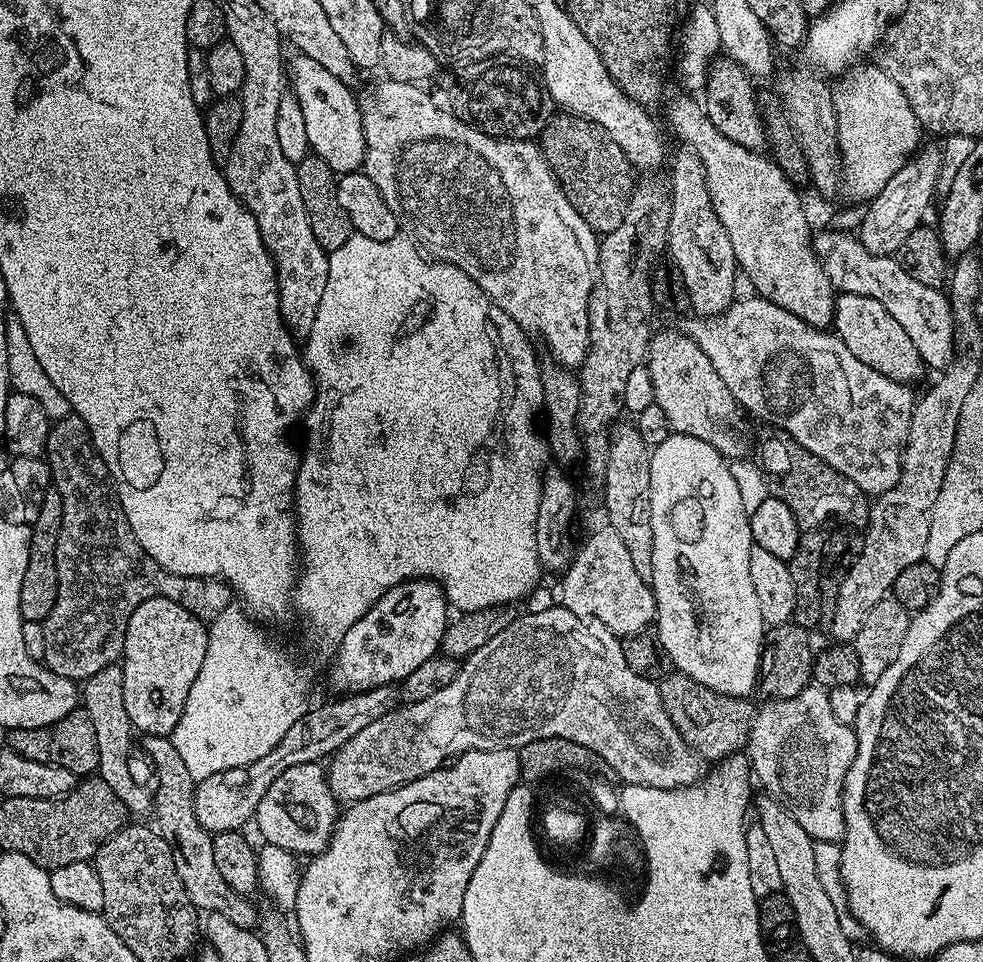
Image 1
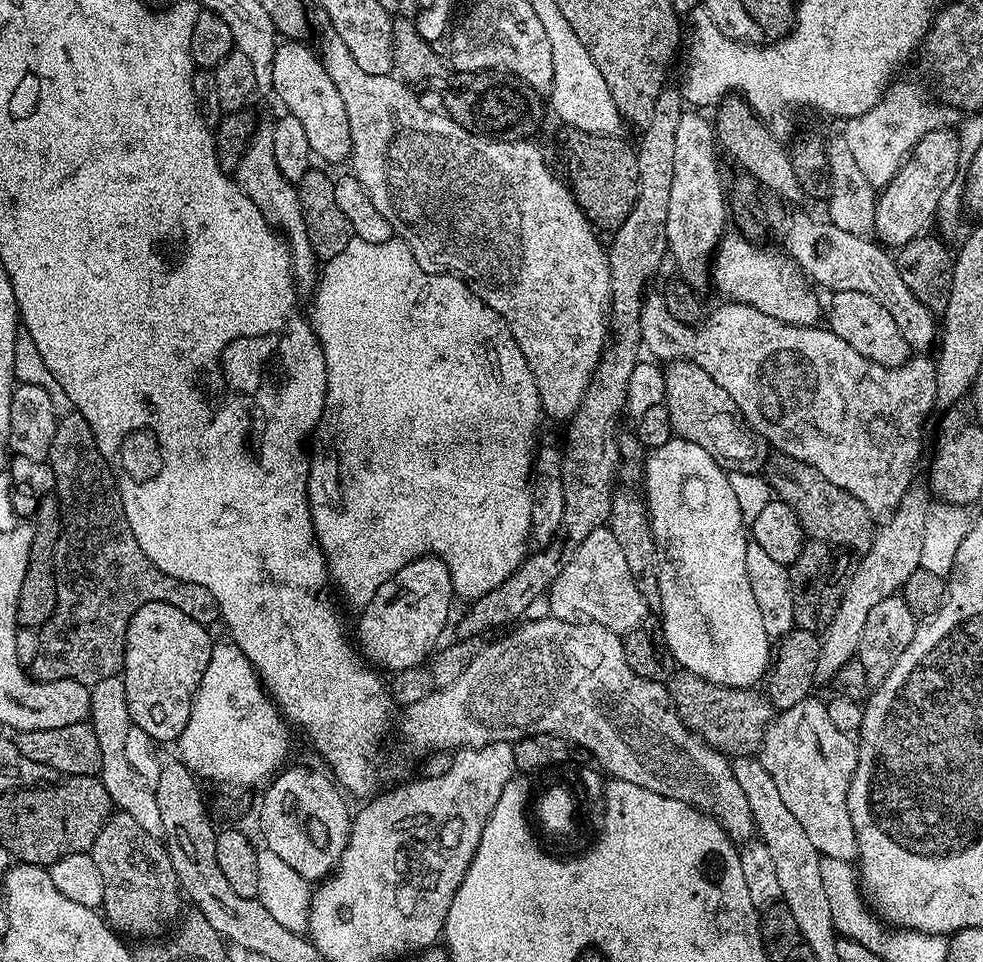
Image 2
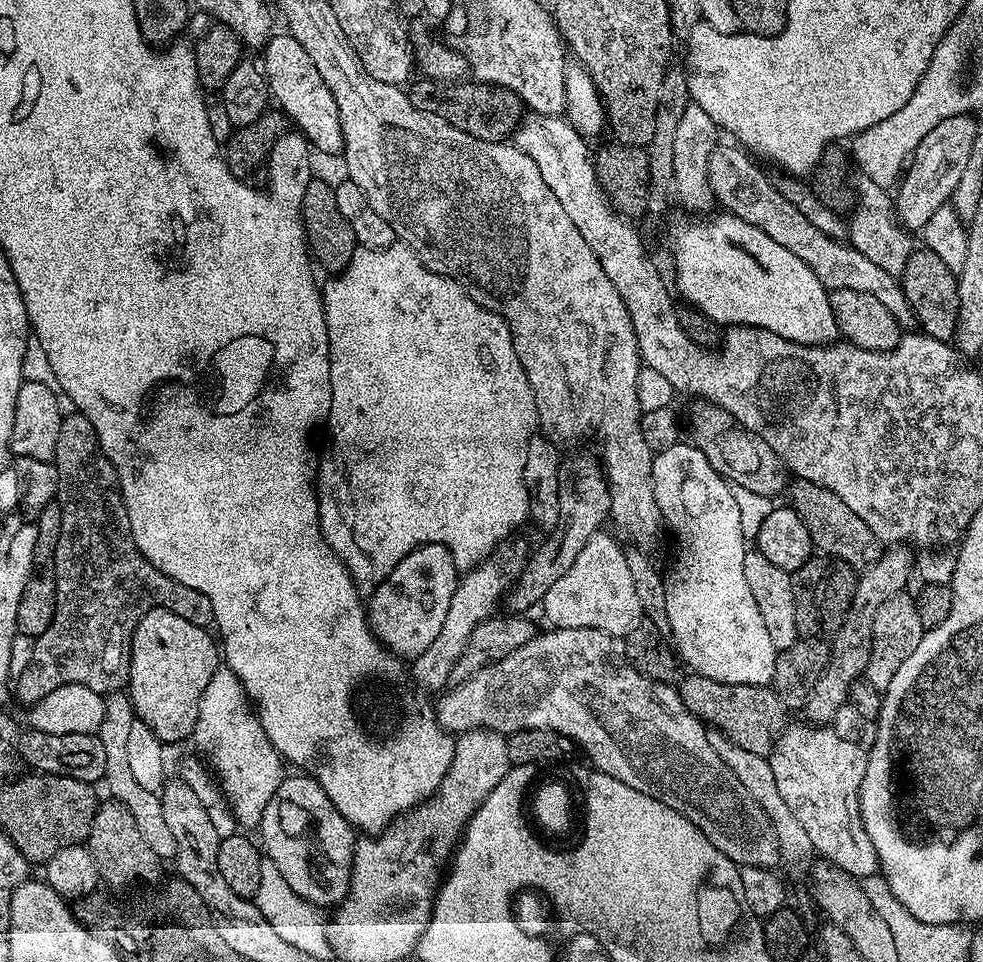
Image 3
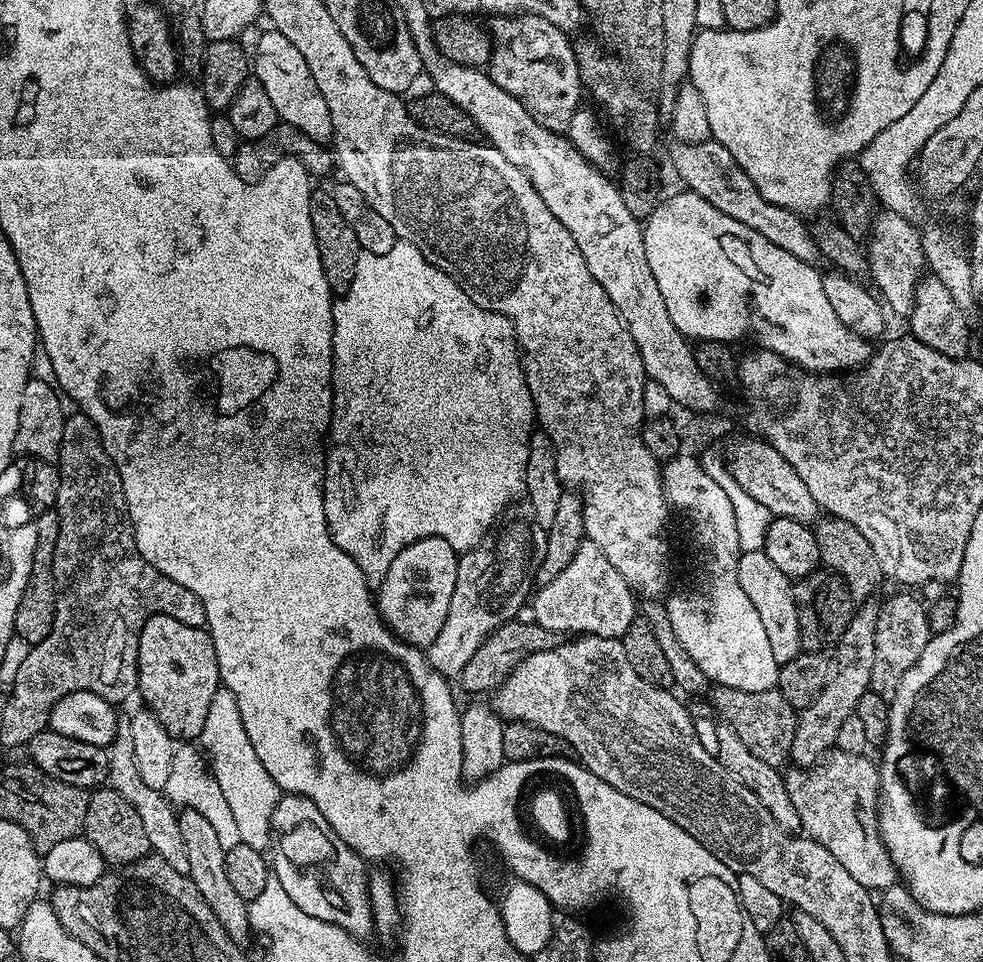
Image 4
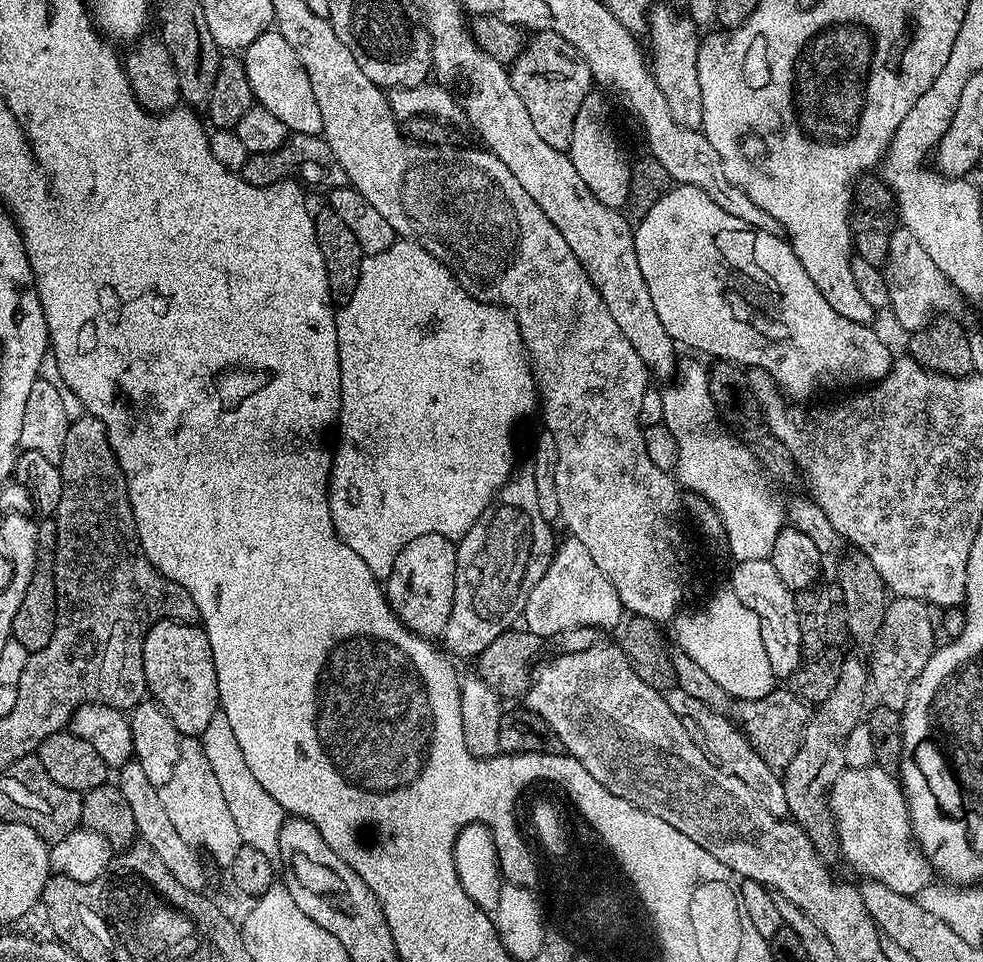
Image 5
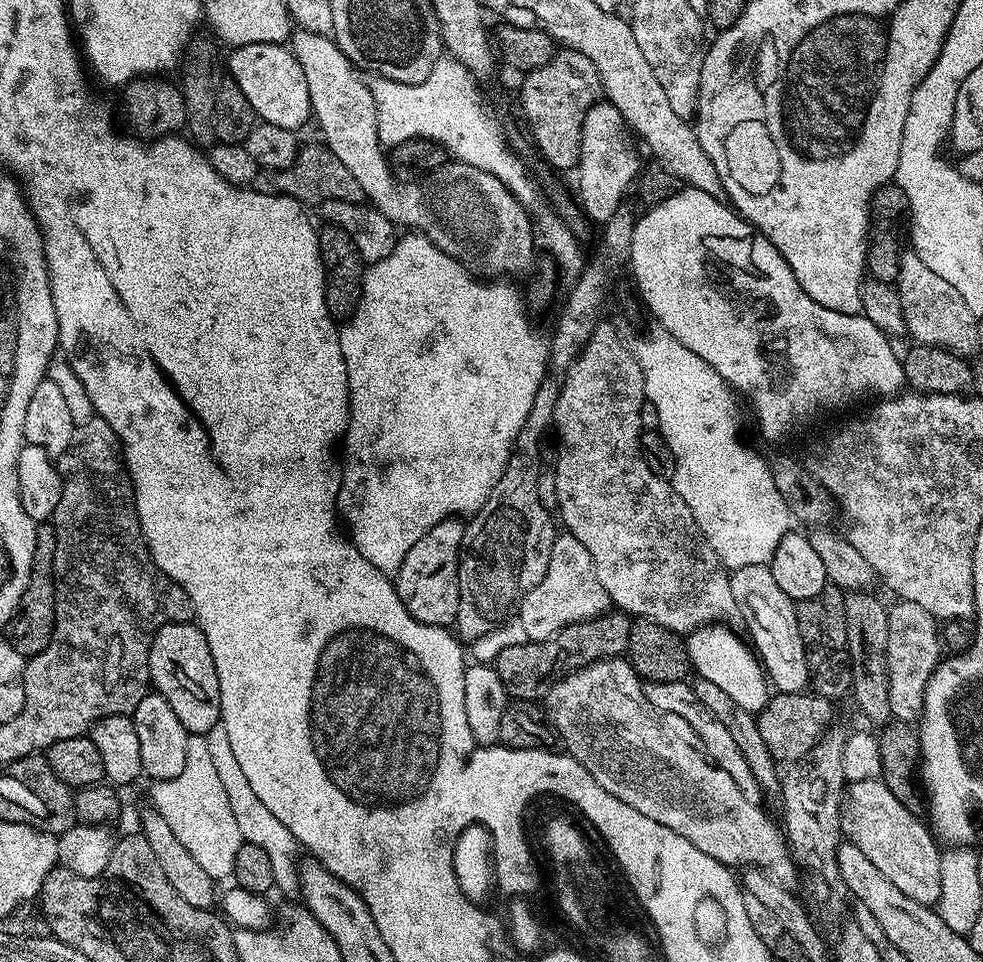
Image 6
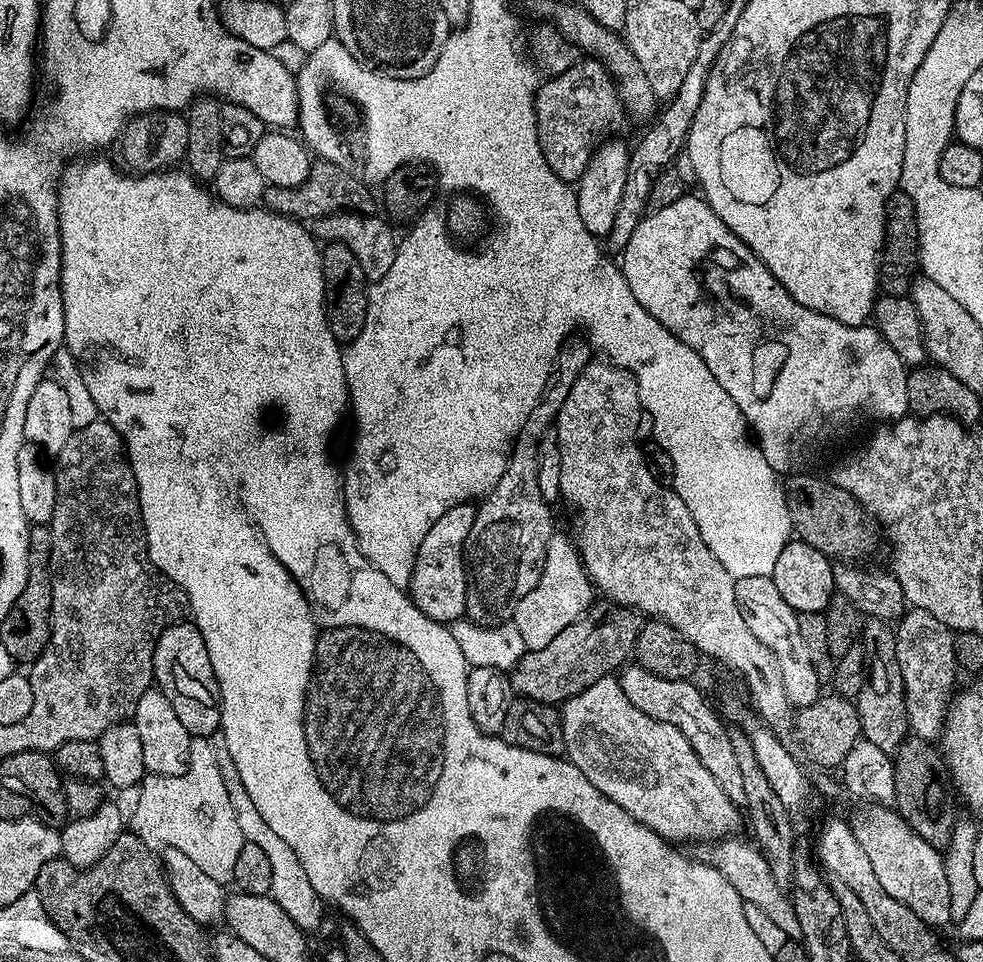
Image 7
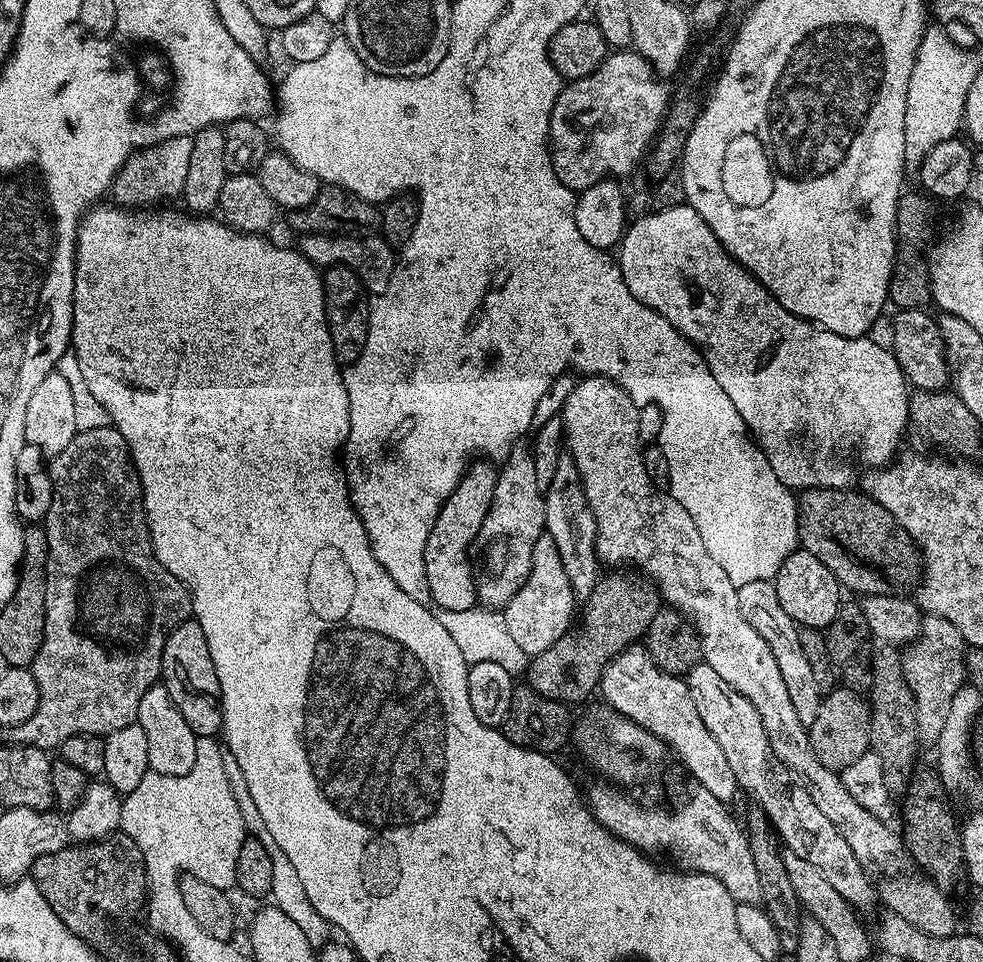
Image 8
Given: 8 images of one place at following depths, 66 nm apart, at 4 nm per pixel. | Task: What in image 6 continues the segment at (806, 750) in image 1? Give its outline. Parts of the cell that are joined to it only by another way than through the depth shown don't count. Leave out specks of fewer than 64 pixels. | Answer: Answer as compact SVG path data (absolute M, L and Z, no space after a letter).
M883 779L849 783L844 799L840 801L840 830L843 839L849 844L858 846L858 850L862 850L862 854L866 854L866 858L870 858L870 862L878 866L883 876L890 878L890 882L894 882L894 886L898 886L898 890L906 894L906 898L914 898L914 902L932 906L940 899L942 848L931 827L923 819L920 821L920 818L917 813L906 810L906 806L902 806L902 802L898 802L898 798L890 794Z

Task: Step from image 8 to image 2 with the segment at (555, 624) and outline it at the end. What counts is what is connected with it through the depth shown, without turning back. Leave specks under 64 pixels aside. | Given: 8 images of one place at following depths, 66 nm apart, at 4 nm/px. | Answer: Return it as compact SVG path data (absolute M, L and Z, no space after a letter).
M608 526L586 534L586 542L574 550L570 562L546 593L547 611L571 624L588 621L617 634L627 634L645 623L649 608L626 566L625 555Z

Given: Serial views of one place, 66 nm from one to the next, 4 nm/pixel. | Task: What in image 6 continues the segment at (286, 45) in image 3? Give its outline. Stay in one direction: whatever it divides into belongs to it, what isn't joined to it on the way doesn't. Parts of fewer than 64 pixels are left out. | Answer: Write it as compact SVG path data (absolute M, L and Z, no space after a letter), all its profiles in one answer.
M283 43L281 44L256 44L233 47L226 56L226 72L230 75L231 83L246 94L246 102L255 110L257 117L263 123L282 126L286 130L296 132L300 130L307 120L313 119L310 90L306 90L306 74L302 74L302 66L296 61L296 56Z

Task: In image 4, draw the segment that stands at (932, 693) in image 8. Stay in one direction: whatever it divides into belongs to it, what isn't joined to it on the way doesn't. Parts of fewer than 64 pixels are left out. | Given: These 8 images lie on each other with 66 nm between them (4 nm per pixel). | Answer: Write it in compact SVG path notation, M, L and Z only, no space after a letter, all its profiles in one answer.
M909 591L900 592L902 593L890 597L884 604L879 605L875 622L874 663L870 690L885 698L890 698L896 692L902 675L921 657L922 650L932 637L925 603L906 593Z

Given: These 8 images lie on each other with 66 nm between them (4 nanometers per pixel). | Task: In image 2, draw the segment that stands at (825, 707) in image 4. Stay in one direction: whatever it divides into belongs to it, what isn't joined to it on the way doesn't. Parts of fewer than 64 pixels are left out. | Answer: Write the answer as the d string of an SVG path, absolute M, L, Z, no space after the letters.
M909 491L908 495L900 501L899 506L885 519L889 520L881 528L879 525L875 529L872 544L867 552L859 557L860 565L853 570L852 576L850 572L847 577L844 593L832 623L823 629L824 634L819 637L817 681L835 681L842 666L846 666L846 662L857 659L859 643L862 642L862 630L865 629L870 610L884 598L897 595L903 589L906 578L910 578L910 574L914 574L921 568L922 542L930 500L916 491Z

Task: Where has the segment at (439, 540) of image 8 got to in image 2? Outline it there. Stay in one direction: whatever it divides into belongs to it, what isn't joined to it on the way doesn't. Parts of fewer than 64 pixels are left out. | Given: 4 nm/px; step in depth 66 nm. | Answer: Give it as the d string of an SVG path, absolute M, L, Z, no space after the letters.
M418 556L414 562L402 566L398 574L378 586L374 598L370 598L370 602L359 613L360 621L356 624L356 632L354 628L354 640L365 661L380 670L389 668L389 673L392 674L402 673L407 668L421 667L441 643L440 635L448 624L448 611L452 608L452 600L454 601L454 593L450 570L446 570L446 566L437 556Z

